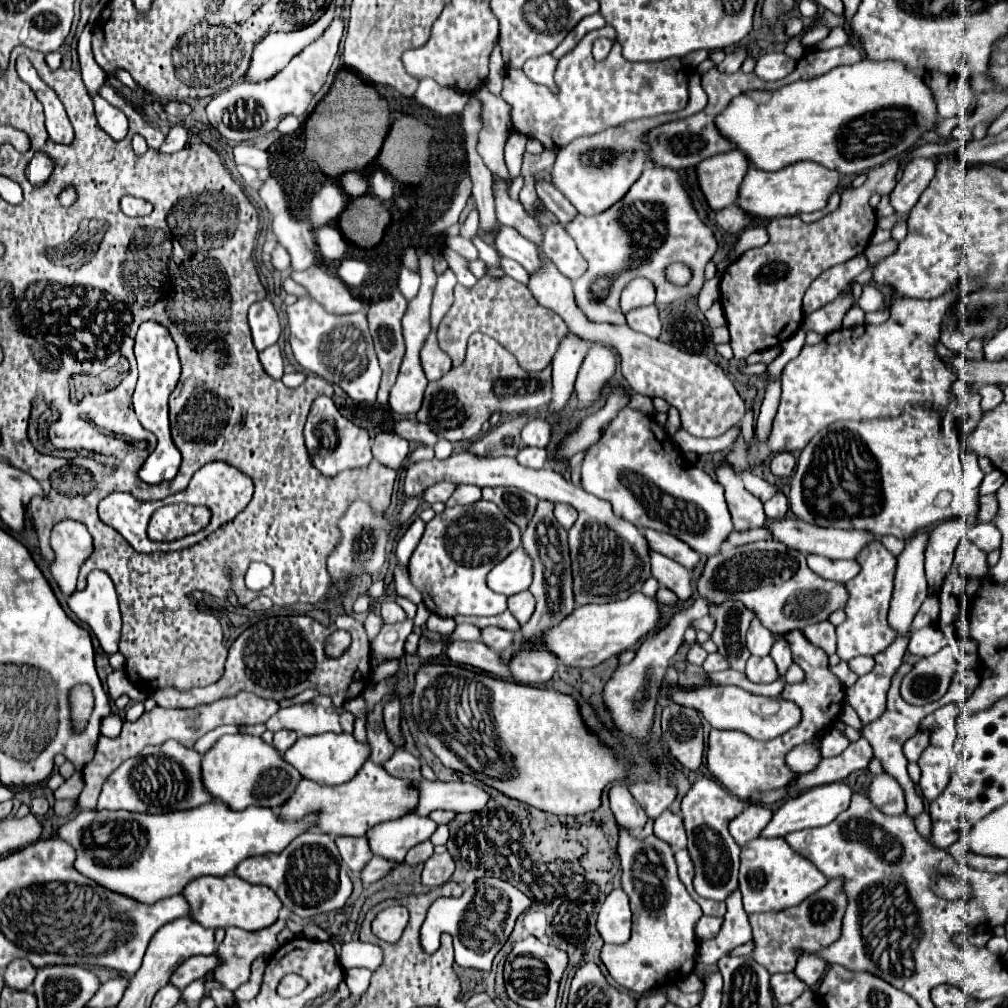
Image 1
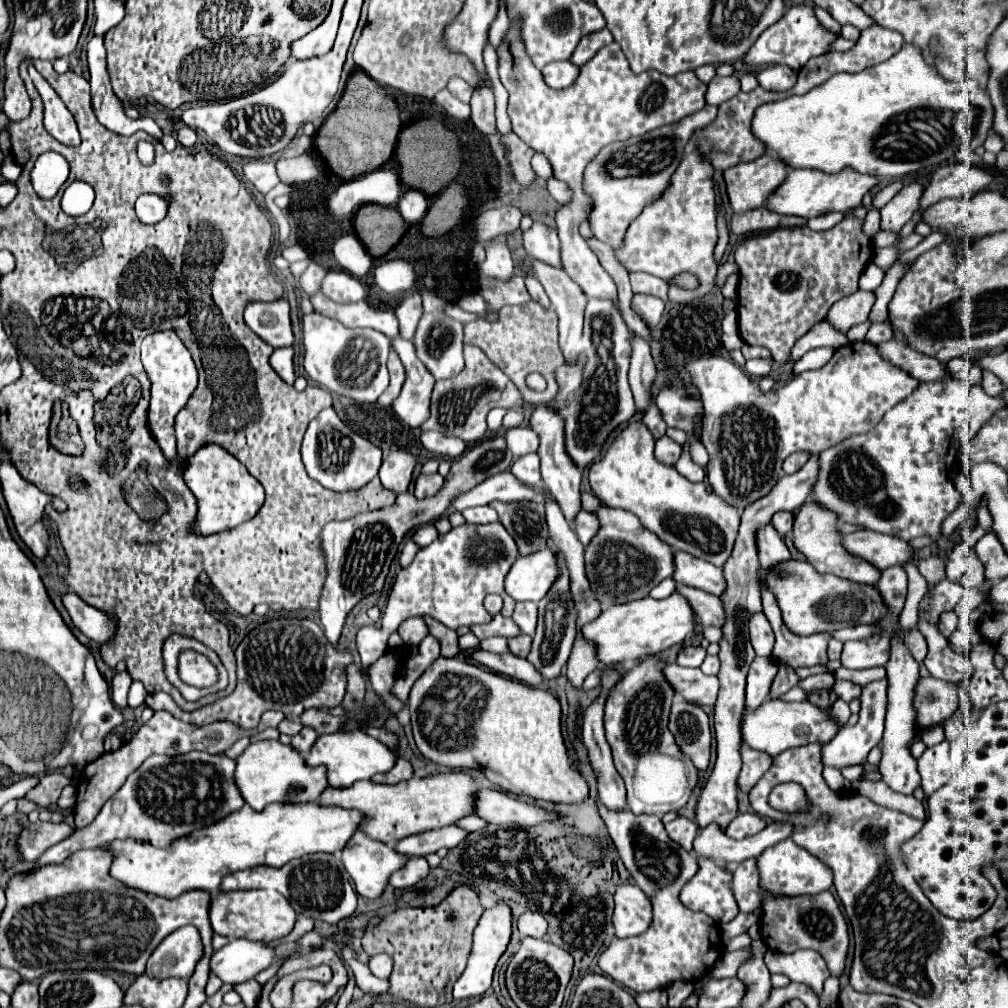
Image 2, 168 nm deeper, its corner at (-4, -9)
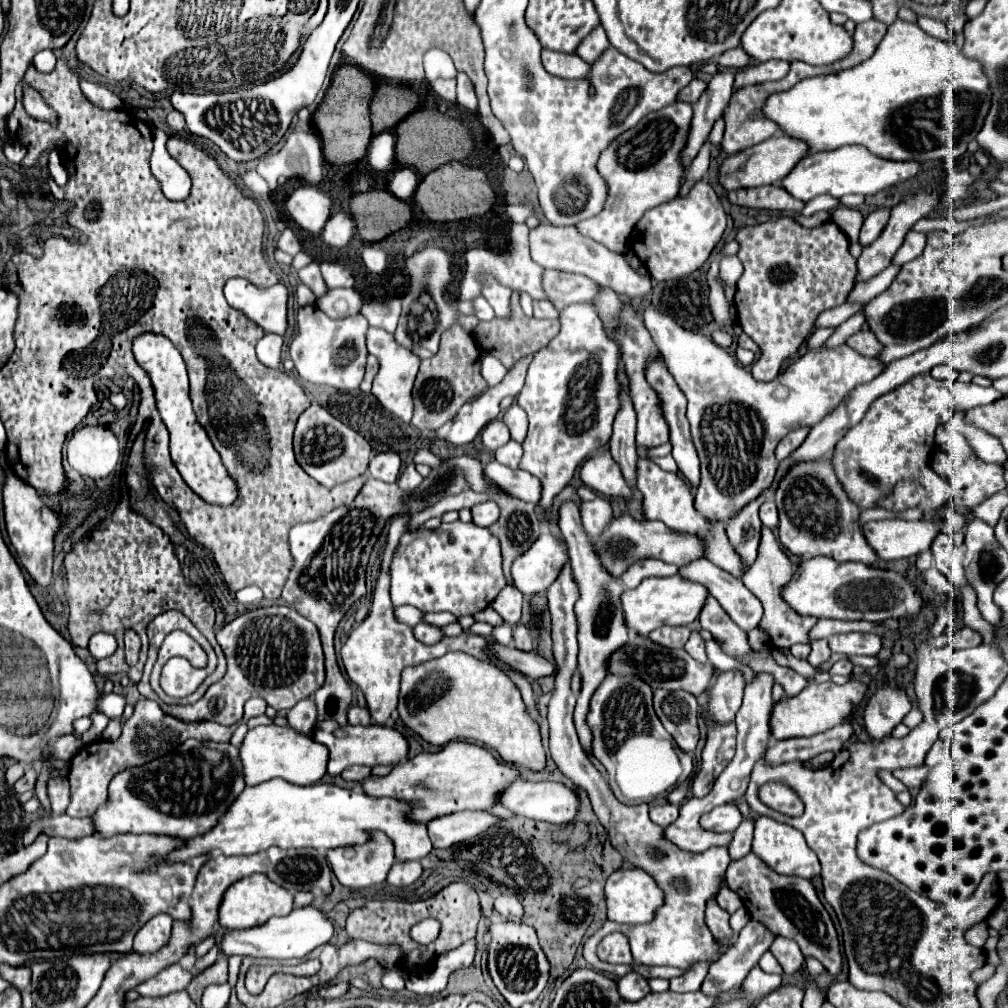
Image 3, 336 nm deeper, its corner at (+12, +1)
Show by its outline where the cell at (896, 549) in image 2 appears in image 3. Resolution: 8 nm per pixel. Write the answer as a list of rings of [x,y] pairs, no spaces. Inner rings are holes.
[[[956,516],[950,522],[944,520],[918,520],[918,522],[906,522],[906,520],[878,520],[878,522],[868,522],[862,526],[862,532],[868,540],[868,544],[872,546],[872,550],[876,552],[878,558],[882,560],[900,560],[900,558],[910,558],[914,554],[920,554],[924,550],[930,548],[936,532],[948,532],[954,534],[958,530],[964,528],[966,518],[964,516]]]

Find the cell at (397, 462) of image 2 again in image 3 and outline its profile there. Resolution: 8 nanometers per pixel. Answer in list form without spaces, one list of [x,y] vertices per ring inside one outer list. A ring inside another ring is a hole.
[[[388,450],[388,452],[376,454],[370,460],[370,474],[372,474],[372,478],[382,480],[382,482],[396,482],[398,474],[400,474],[400,456],[398,456],[398,452]]]

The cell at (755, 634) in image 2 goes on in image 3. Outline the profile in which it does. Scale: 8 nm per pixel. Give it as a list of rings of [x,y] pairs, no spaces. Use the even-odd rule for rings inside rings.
[[[706,558],[692,560],[690,564],[680,566],[678,574],[684,580],[692,580],[706,586],[708,592],[726,610],[726,614],[734,620],[734,624],[738,624],[744,632],[750,632],[760,622],[764,610],[760,608],[756,596],[752,596],[752,592],[744,588],[740,578],[734,578],[716,564],[710,564],[710,560]]]

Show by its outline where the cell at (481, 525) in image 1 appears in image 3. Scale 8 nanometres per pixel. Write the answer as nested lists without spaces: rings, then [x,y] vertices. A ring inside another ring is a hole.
[[[460,520],[452,524],[440,524],[436,530],[418,528],[402,534],[398,548],[390,562],[390,598],[394,606],[410,604],[422,612],[450,612],[454,616],[476,614],[490,606],[498,592],[506,586],[506,576],[502,572],[502,556],[500,542],[490,532],[490,528],[478,526],[474,522],[464,524]]]

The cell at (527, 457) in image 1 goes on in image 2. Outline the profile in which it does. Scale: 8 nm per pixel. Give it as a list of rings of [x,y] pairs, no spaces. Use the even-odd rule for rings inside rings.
[[[528,454],[522,456],[518,460],[514,460],[514,464],[510,466],[510,472],[524,484],[530,486],[542,486],[542,476],[540,476],[540,458],[536,454]]]

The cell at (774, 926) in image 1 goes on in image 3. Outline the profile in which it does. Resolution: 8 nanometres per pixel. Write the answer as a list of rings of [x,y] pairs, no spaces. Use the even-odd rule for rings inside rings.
[[[752,852],[744,856],[744,860],[736,860],[728,866],[726,880],[728,886],[742,898],[752,920],[764,924],[774,936],[794,940],[806,958],[812,956],[820,960],[832,976],[840,974],[842,956],[840,956],[838,934],[830,920],[830,914],[818,900],[818,894],[810,880],[798,876],[780,876],[776,872],[770,872],[770,868],[760,864],[760,860]]]

